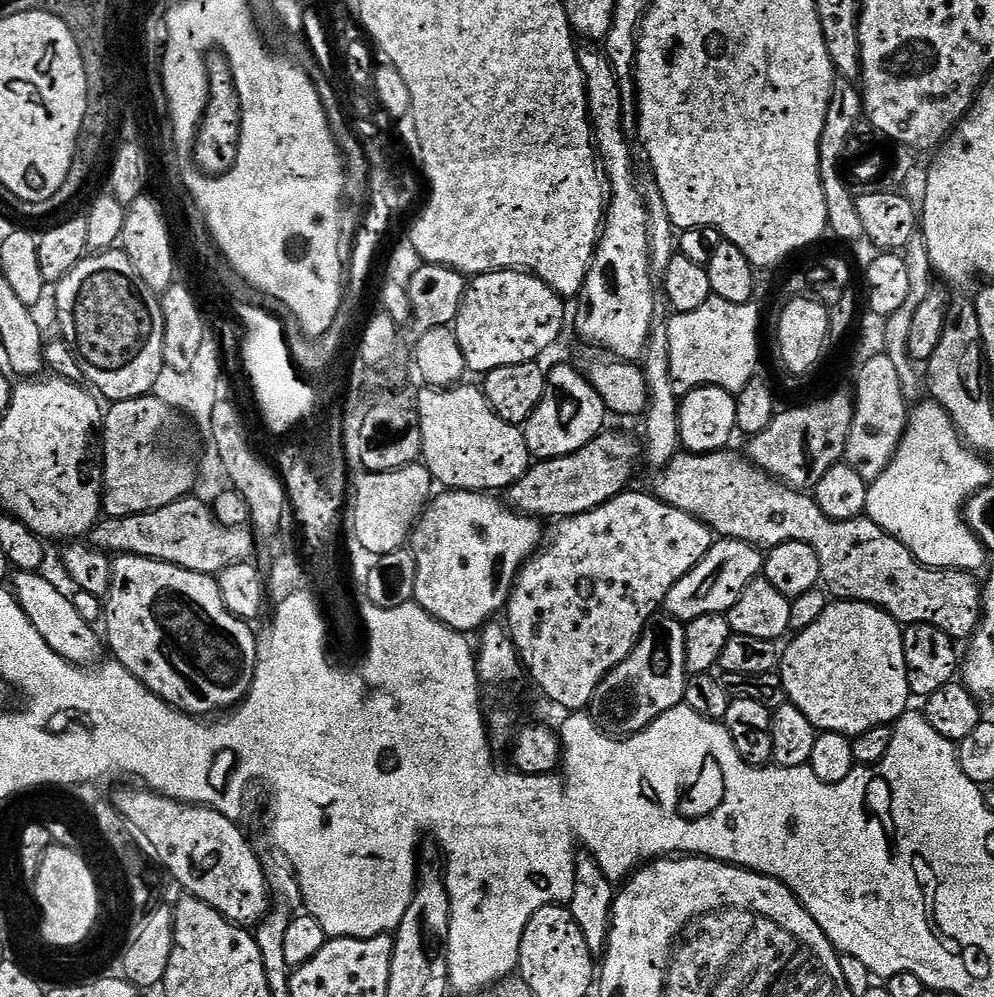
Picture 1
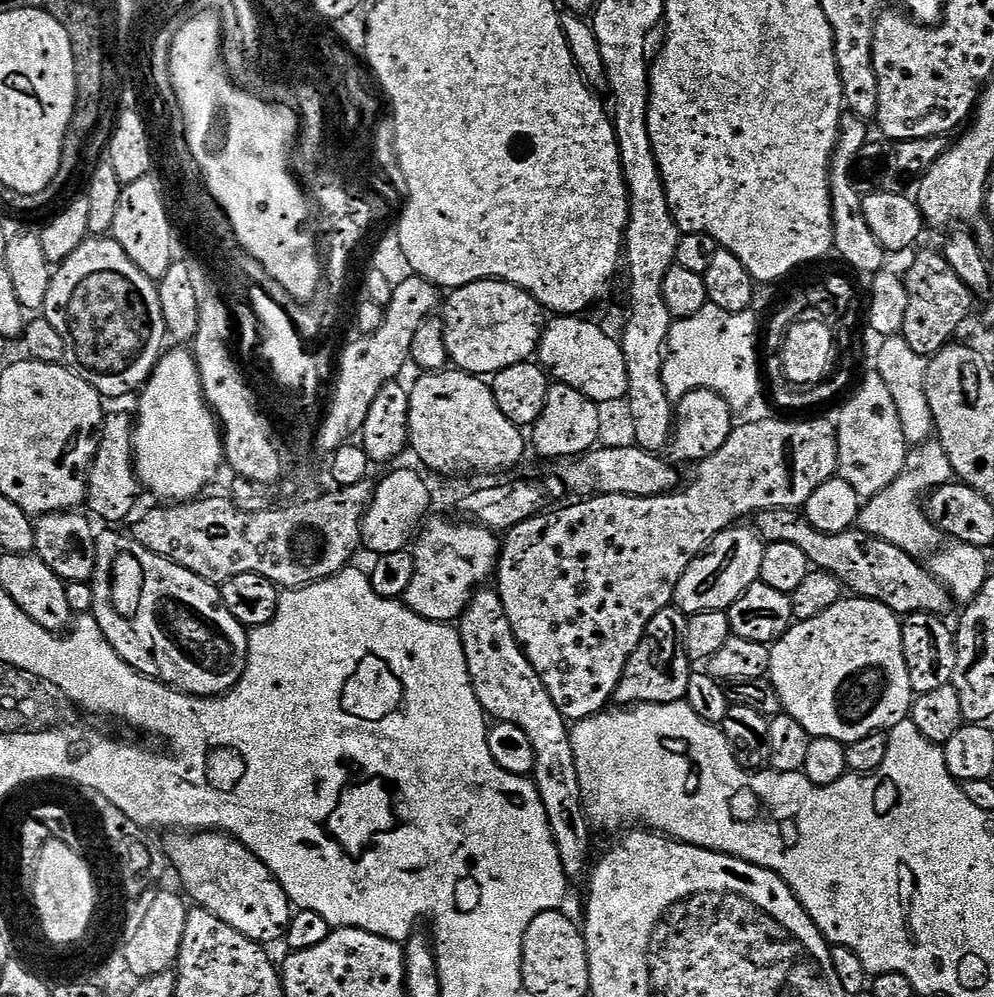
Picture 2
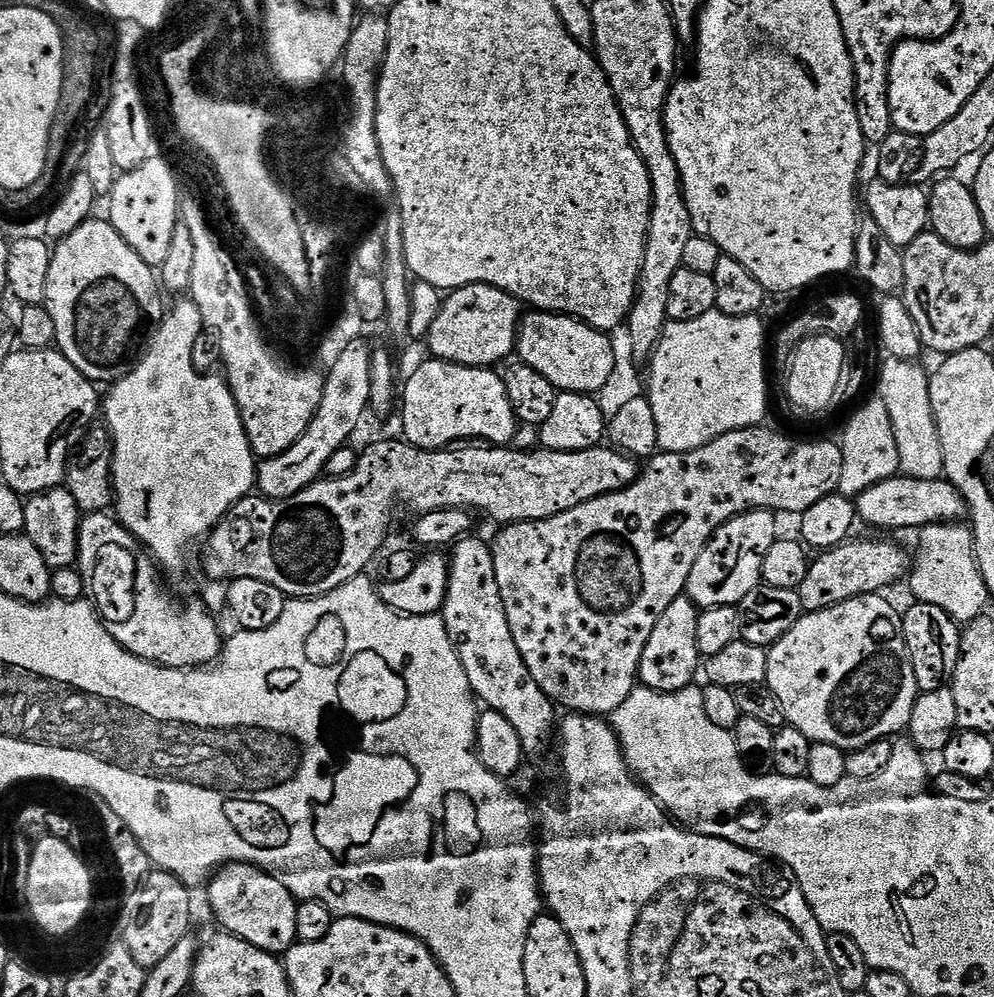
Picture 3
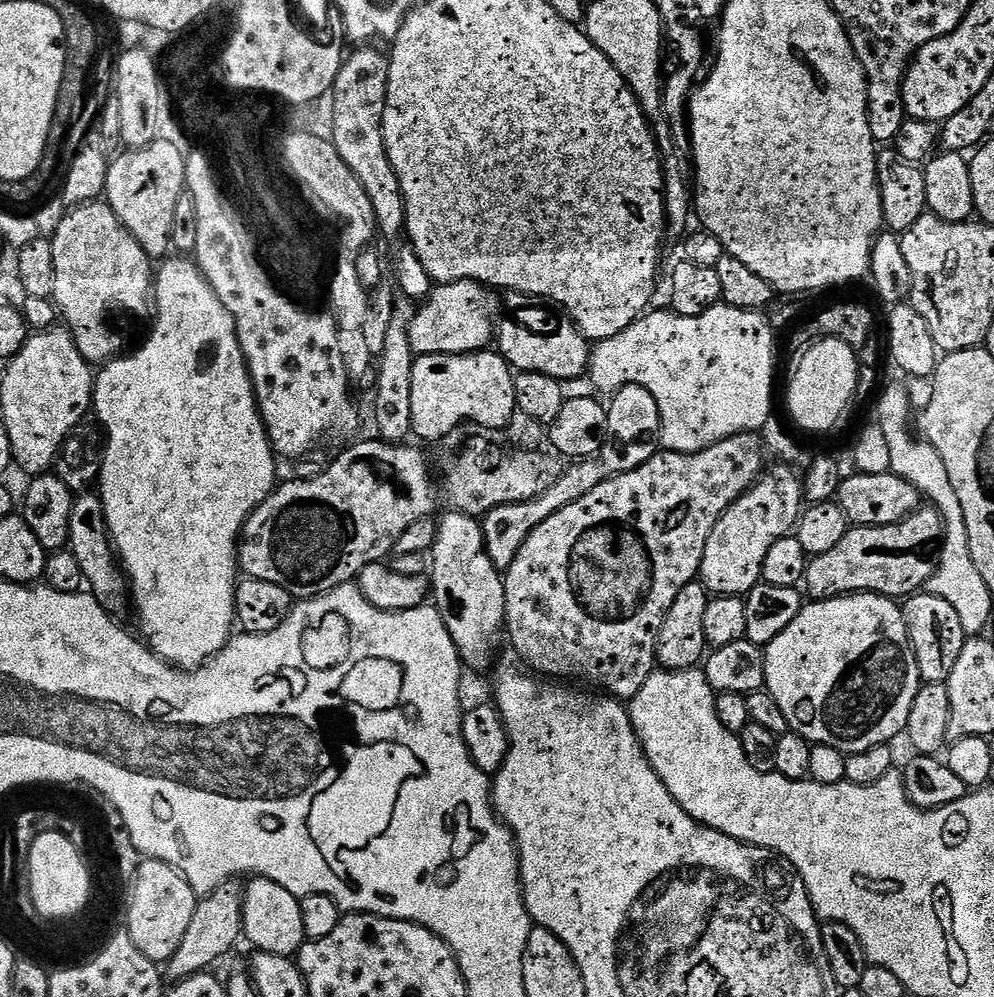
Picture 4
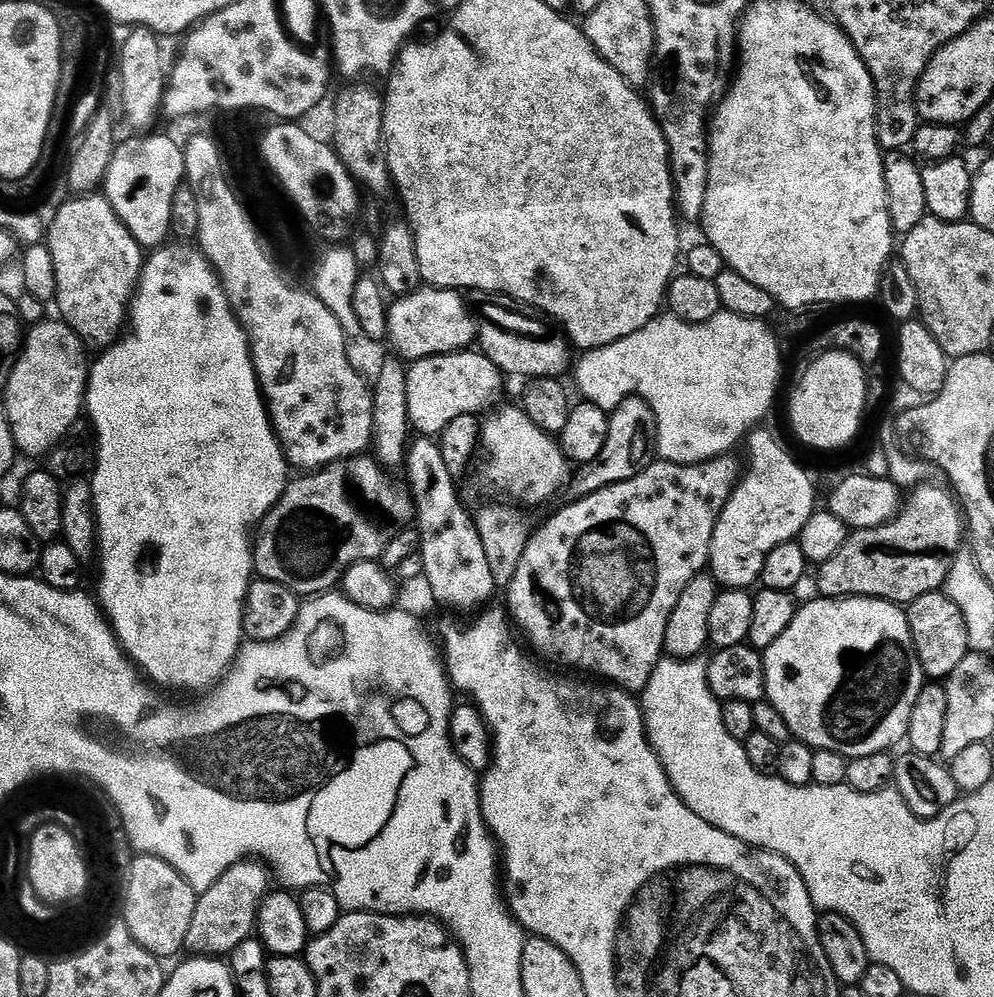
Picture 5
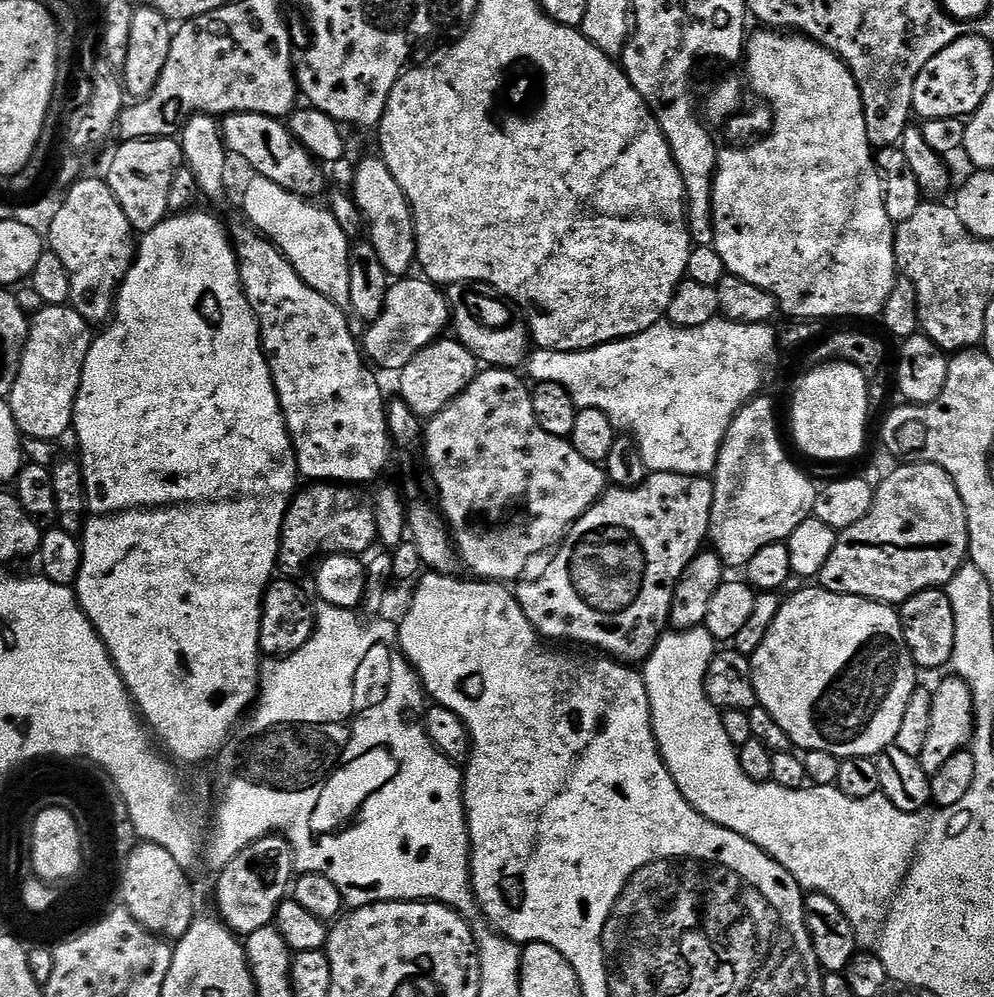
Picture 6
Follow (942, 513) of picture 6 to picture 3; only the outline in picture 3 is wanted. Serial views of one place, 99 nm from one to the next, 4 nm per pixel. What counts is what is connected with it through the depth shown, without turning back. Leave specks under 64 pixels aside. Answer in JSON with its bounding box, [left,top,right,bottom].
[798,540,910,613]

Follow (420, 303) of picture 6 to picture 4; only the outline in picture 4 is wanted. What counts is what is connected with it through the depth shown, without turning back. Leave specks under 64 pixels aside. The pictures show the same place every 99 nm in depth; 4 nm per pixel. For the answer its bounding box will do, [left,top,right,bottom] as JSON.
[409,280,494,356]

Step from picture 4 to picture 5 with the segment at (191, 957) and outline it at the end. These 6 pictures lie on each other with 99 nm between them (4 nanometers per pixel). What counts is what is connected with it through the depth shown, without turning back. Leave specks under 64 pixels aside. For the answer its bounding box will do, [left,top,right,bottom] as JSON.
[186,858,270,954]

